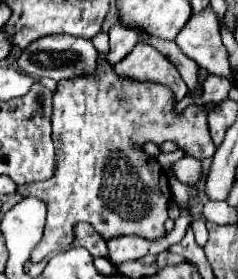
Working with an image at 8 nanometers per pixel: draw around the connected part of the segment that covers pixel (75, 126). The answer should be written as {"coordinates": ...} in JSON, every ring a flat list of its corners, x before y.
{"coordinates":[[98,54,98,76,80,76,78,80,60,80,58,82,58,88,54,92,54,114,52,114,52,140,54,140,54,146,56,146,56,174,46,180,46,182,36,182,36,184,24,184,24,186,18,186,16,190,20,194,32,194,40,200,46,202,48,206,48,218,46,218,46,228,44,228,44,236,42,240,36,244,36,248,32,250,32,256,30,260,32,262,40,262,42,258,46,258,48,254,52,252,60,252,60,250,68,250,72,240,74,240,74,224,76,222,90,222,94,226,94,230,104,238,104,240,110,240,114,236,124,236,124,234,136,234,136,236,142,236,142,238,148,238,148,240,158,240,166,234,164,230,164,222,168,218,168,202,172,200,172,194,170,194,170,186,168,186,168,176,164,174,162,166,158,164,156,158,144,154,138,144,144,144,144,142,156,142,156,144,162,144,166,140,172,140,176,142,178,147,187,155,194,156,196,159,204,160,211,158,216,147,214,146,208,130,207,112,199,105,189,105,182,113,182,116,178,116,175,110,175,100,172,91,165,86,156,83,149,82,134,82,134,80,122,80,116,76,116,72,106,64,104,60,104,54]]}

